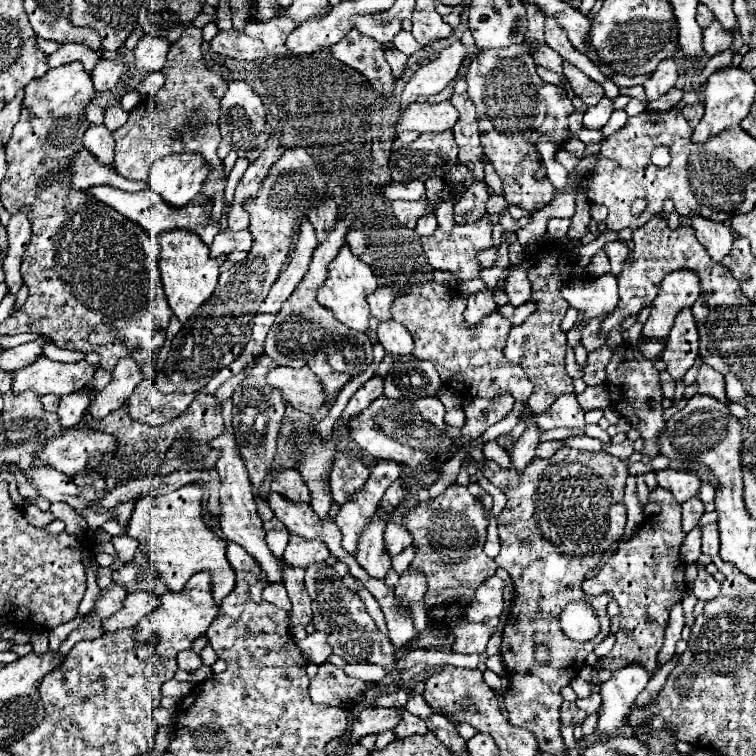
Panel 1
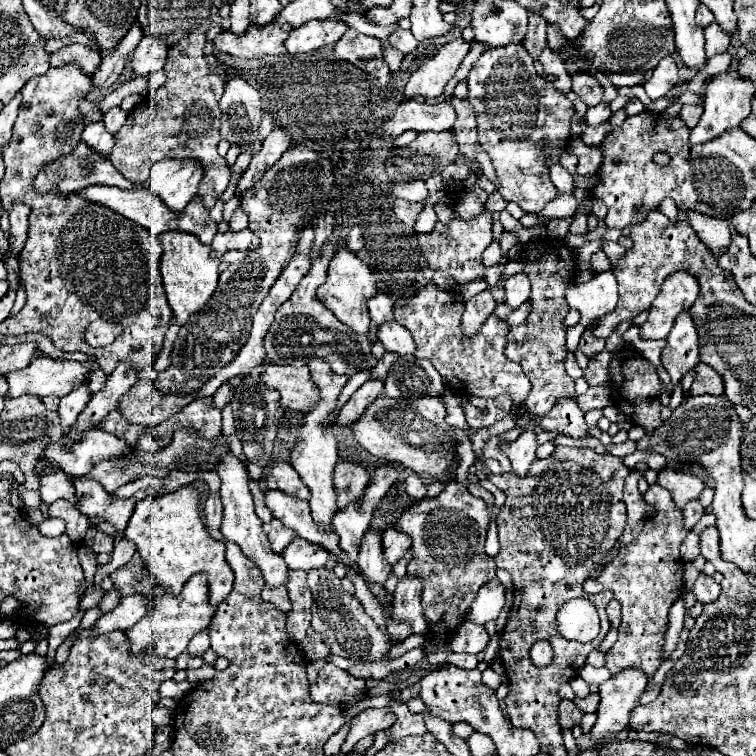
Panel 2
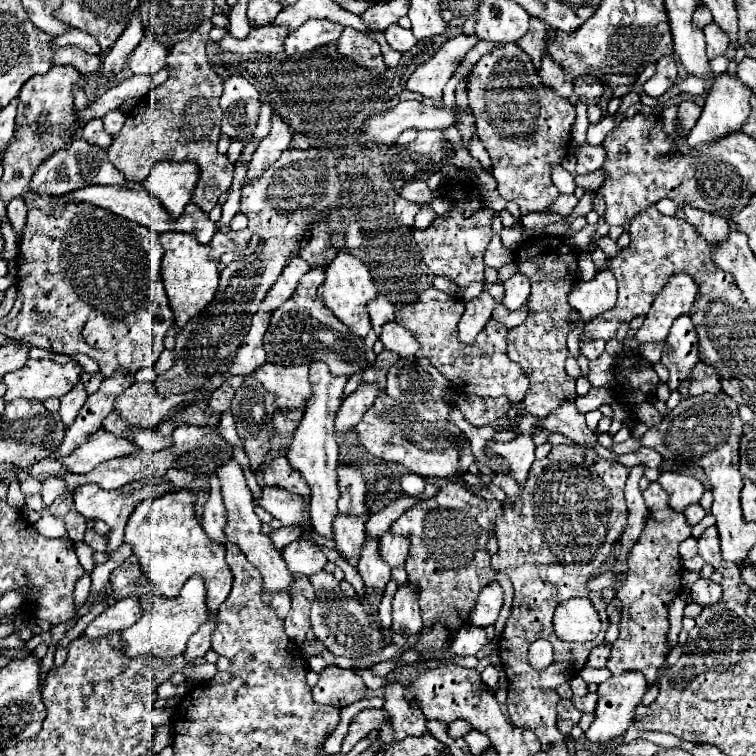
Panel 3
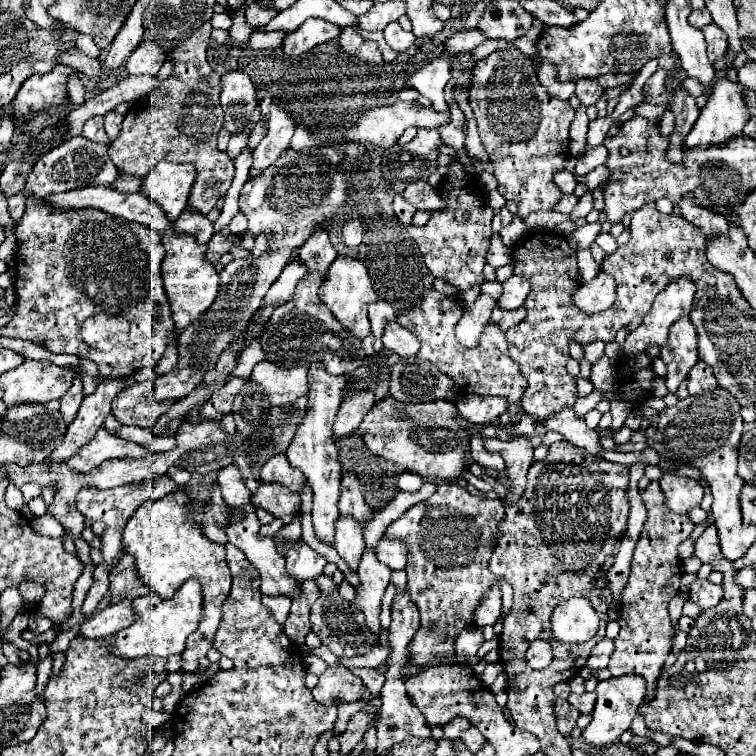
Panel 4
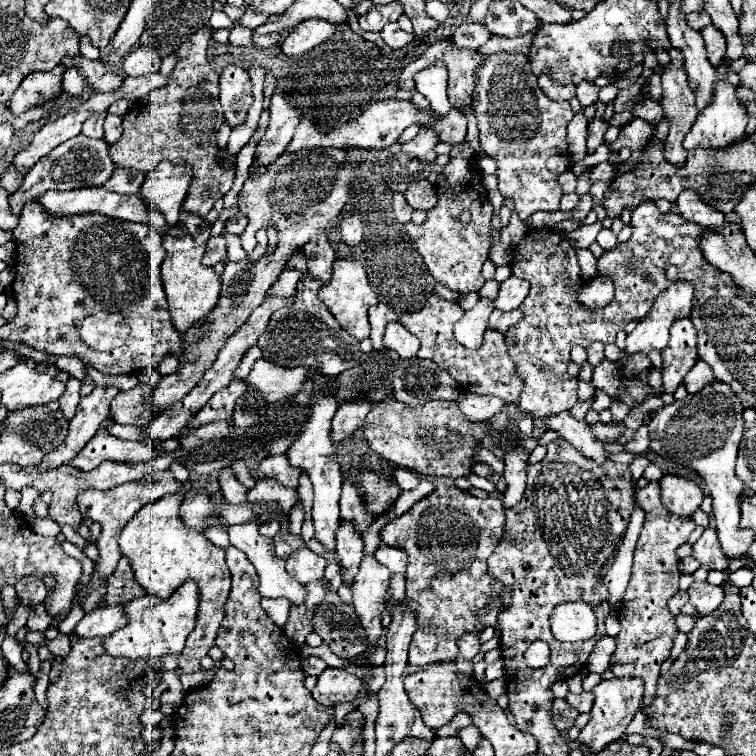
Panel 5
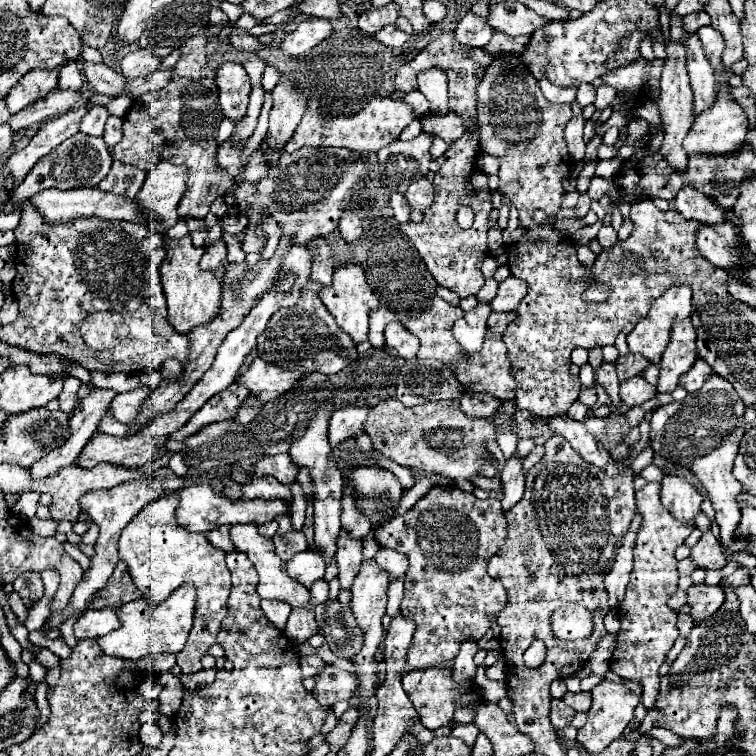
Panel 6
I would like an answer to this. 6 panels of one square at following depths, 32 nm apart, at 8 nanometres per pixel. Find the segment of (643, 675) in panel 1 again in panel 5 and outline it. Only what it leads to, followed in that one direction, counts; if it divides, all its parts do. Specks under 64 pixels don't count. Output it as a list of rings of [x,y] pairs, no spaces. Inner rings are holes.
[[[612,678],[612,680],[602,680],[594,688],[594,706],[592,706],[592,712],[590,712],[590,722],[586,724],[586,728],[580,730],[580,742],[586,744],[592,752],[600,752],[602,748],[606,748],[608,744],[612,744],[614,740],[618,740],[630,720],[634,718],[636,710],[640,708],[640,702],[642,702],[642,696],[644,696],[644,682],[640,678]]]

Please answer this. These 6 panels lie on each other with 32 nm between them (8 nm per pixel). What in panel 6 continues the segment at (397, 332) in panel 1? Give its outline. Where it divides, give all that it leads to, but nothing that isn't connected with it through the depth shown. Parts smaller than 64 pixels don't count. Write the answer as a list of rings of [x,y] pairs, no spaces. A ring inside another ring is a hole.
[[[390,322],[386,326],[384,338],[386,338],[386,346],[388,348],[394,348],[402,358],[406,358],[406,360],[416,358],[416,352],[420,348],[420,342],[400,322]]]

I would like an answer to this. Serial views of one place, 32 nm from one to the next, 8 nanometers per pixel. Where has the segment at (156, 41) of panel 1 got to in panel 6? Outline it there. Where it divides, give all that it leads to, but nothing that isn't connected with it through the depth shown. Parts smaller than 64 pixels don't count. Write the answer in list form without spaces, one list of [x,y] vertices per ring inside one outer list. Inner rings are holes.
[[[136,48],[128,52],[120,62],[124,78],[138,78],[152,74],[158,66],[160,66],[160,58],[156,58],[156,54],[150,48]]]

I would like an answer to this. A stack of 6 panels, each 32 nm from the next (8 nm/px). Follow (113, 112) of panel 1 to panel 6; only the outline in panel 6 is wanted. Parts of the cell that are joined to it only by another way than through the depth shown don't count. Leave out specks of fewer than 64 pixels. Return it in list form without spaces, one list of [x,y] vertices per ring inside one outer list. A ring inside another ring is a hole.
[[[108,116],[106,120],[106,128],[104,128],[104,140],[106,144],[112,148],[120,142],[122,138],[122,118],[118,116]]]

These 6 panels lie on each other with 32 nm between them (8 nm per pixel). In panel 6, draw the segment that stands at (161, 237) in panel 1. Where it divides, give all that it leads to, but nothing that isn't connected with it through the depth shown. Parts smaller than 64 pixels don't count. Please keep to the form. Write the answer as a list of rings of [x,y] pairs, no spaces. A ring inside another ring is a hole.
[[[184,236],[180,240],[164,238],[164,248],[166,258],[162,262],[162,286],[168,302],[168,320],[176,332],[186,334],[188,328],[194,328],[196,324],[208,324],[208,320],[216,316],[216,308],[220,308],[222,286],[220,280],[216,280],[214,272],[200,268],[204,248],[196,248],[190,236]]]

